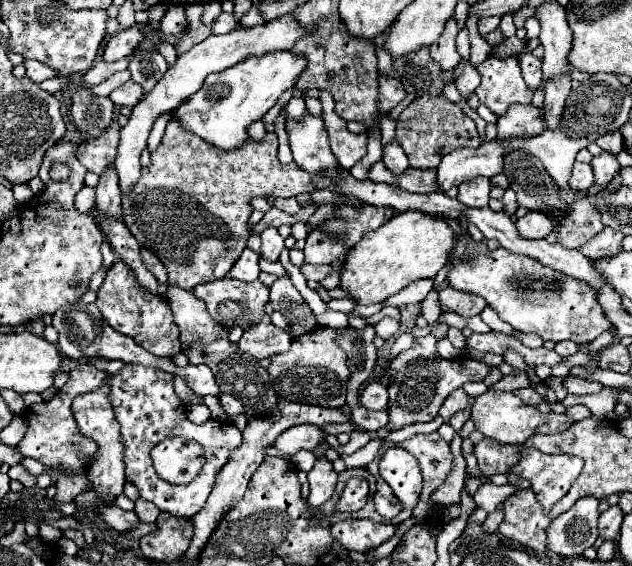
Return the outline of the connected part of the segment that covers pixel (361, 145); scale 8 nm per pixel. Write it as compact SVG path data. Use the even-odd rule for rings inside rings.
M321 91L319 101L323 103L323 121L329 133L331 151L343 169L351 169L367 152L368 134L347 131L345 121L335 113L335 101L329 93Z

